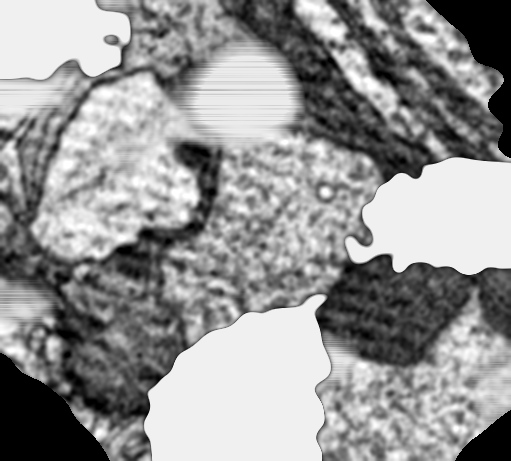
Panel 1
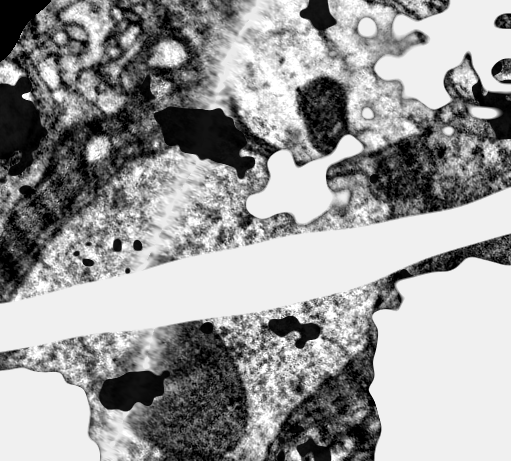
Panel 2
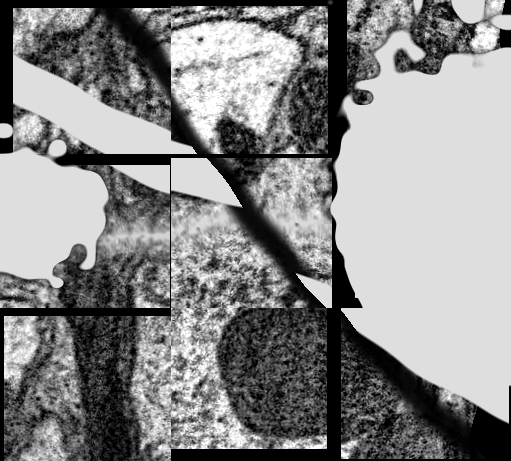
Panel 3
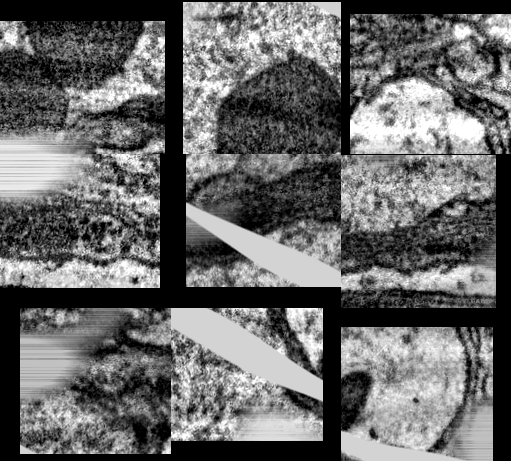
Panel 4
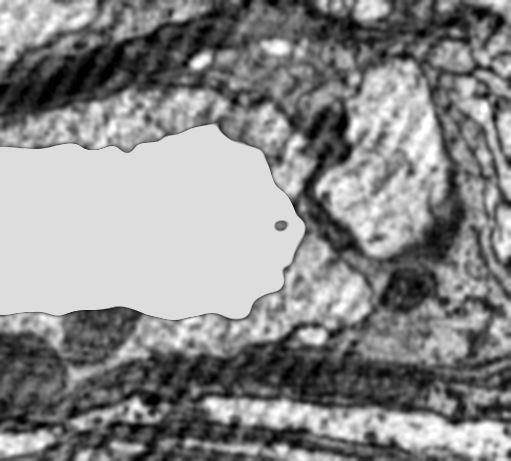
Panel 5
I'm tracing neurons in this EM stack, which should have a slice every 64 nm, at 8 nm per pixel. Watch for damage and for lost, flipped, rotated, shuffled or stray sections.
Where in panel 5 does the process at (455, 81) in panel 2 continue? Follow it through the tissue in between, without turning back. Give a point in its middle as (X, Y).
(506, 238)

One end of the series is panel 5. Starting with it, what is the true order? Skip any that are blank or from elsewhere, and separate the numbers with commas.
5, 1, 3, 4, 2

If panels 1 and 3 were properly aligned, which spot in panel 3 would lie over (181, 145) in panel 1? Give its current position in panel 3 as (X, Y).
(238, 130)

